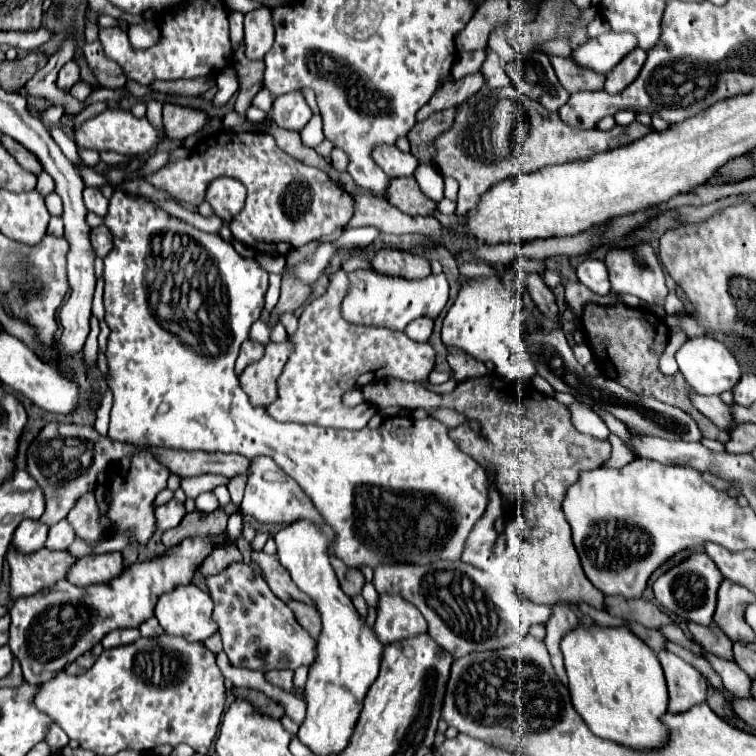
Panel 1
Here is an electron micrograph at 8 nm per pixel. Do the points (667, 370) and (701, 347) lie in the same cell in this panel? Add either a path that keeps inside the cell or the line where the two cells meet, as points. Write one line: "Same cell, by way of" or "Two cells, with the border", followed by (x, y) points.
Two cells, with the border (679, 373), (679, 368), (675, 359), (675, 353), (678, 351), (679, 345), (681, 345), (681, 343), (683, 343), (683, 341), (687, 339)

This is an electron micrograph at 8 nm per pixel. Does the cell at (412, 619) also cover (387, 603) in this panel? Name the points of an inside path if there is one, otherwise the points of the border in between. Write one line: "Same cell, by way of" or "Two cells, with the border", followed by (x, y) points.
Same cell, by way of (411, 614)

